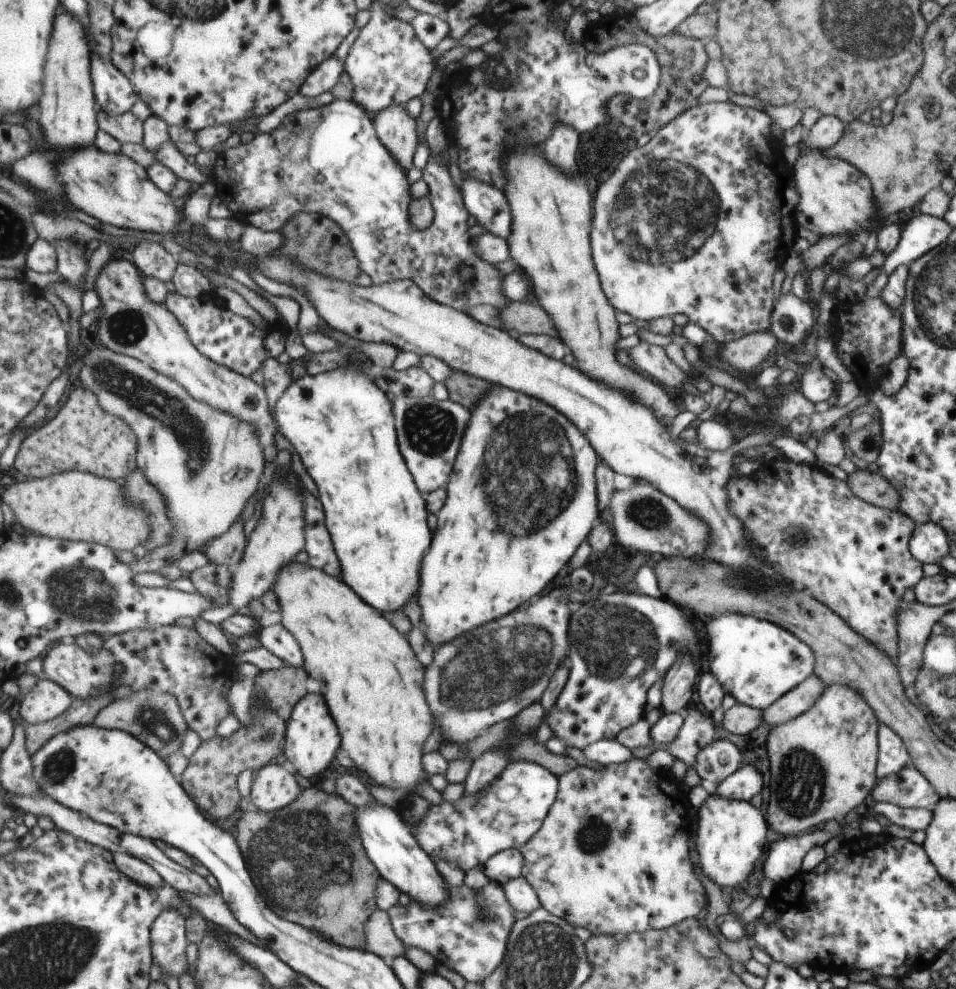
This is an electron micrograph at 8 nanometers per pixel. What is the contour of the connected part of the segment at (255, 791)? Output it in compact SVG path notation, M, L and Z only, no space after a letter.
M271 762L260 769L253 779L250 800L259 811L272 813L288 807L301 793L293 772Z

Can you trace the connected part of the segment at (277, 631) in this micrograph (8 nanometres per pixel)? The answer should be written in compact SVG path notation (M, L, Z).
M282 622L262 627L258 638L262 646L280 658L284 664L305 669L301 645Z

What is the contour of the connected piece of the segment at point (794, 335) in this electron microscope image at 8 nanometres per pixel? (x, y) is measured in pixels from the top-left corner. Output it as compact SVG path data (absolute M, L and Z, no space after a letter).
M791 291L780 294L773 312L769 330L780 342L786 343L795 350L795 346L807 338L805 334L814 326L811 306L799 300Z

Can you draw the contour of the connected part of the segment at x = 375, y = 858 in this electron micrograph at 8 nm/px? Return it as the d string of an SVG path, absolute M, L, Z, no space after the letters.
M381 804L355 807L355 824L360 833L361 844L367 857L376 867L385 882L393 885L399 892L409 896L410 900L437 908L449 898L449 890L445 888L445 880L439 872L432 858L417 844L416 837L408 832L405 822L392 808Z

